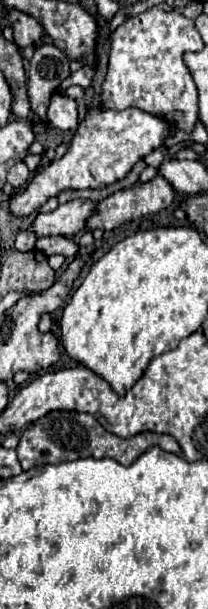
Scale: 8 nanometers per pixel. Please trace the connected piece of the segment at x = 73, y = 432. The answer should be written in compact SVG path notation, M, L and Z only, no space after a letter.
M58 410L58 412L46 414L40 420L36 420L34 424L30 424L22 432L16 452L18 452L18 460L20 460L24 470L34 468L34 466L42 466L42 464L60 464L60 462L78 460L78 458L96 458L96 460L114 458L120 464L130 466L144 450L148 450L152 446L160 446L162 450L172 452L172 454L182 454L180 444L168 434L142 432L142 434L136 434L136 436L124 440L124 438L118 438L118 436L110 434L108 430L104 430L102 424L92 414L76 412L76 410L72 410L72 412Z

